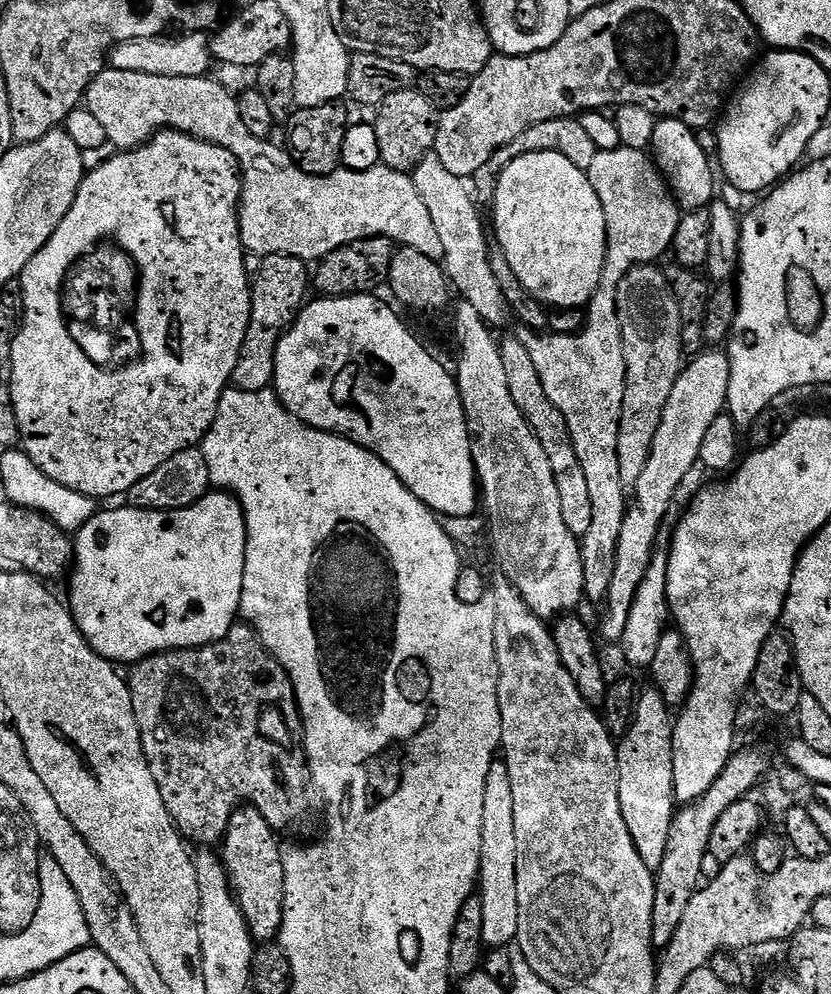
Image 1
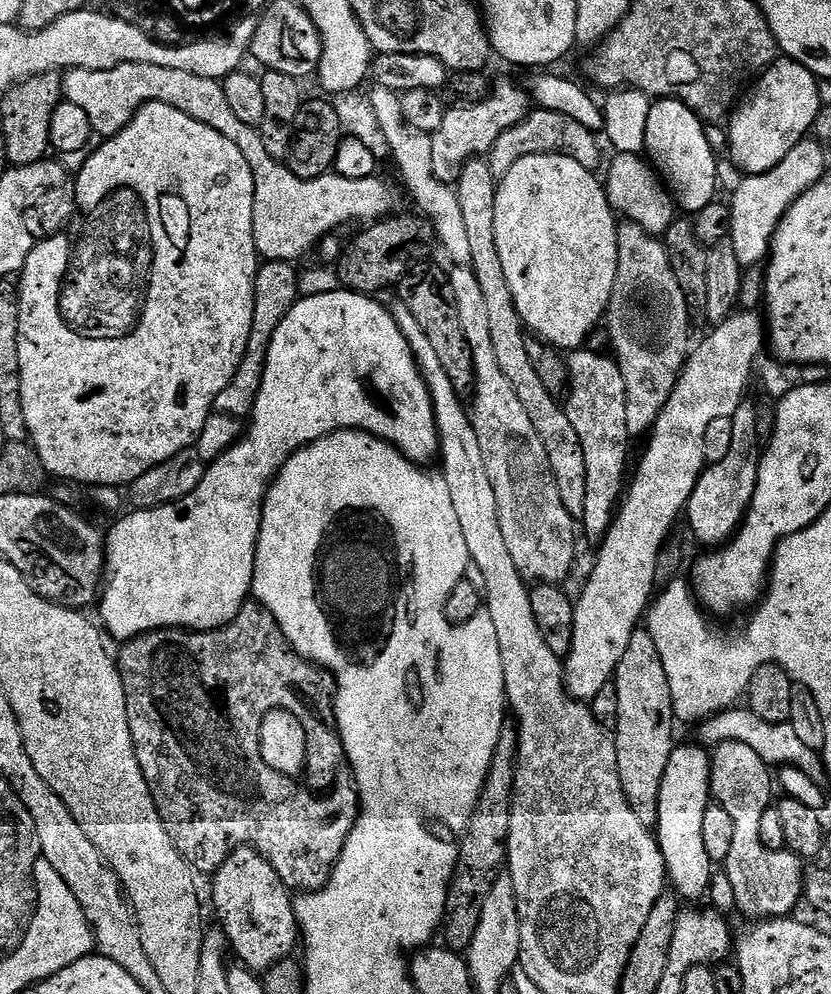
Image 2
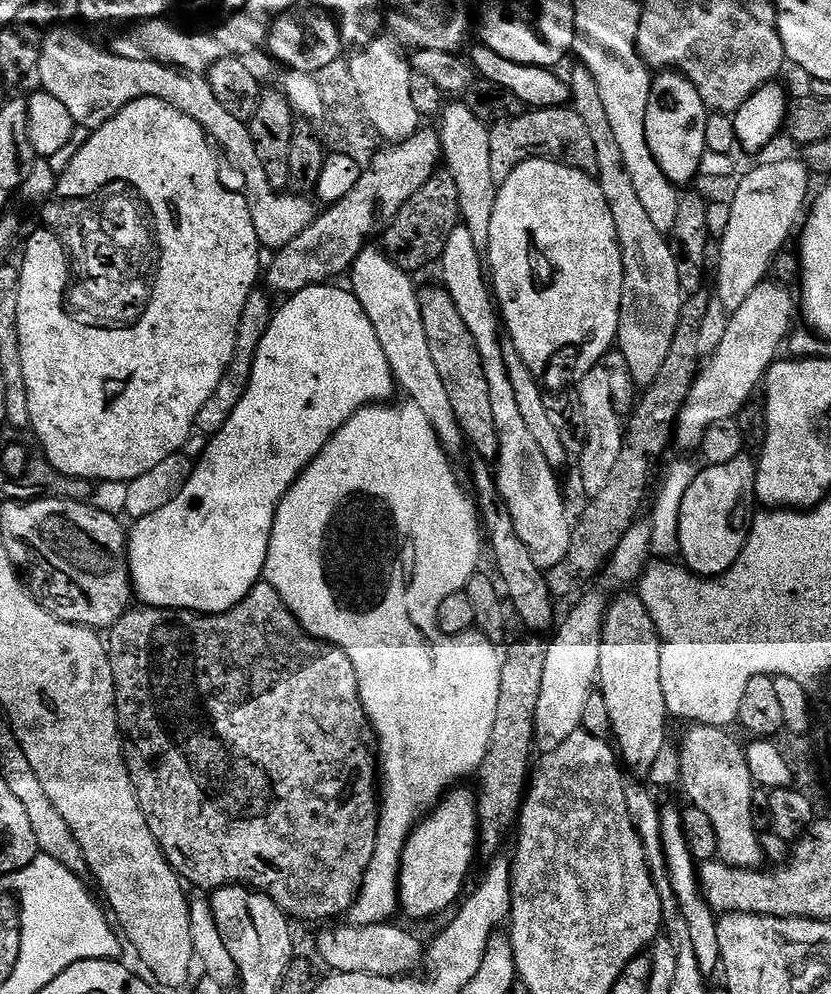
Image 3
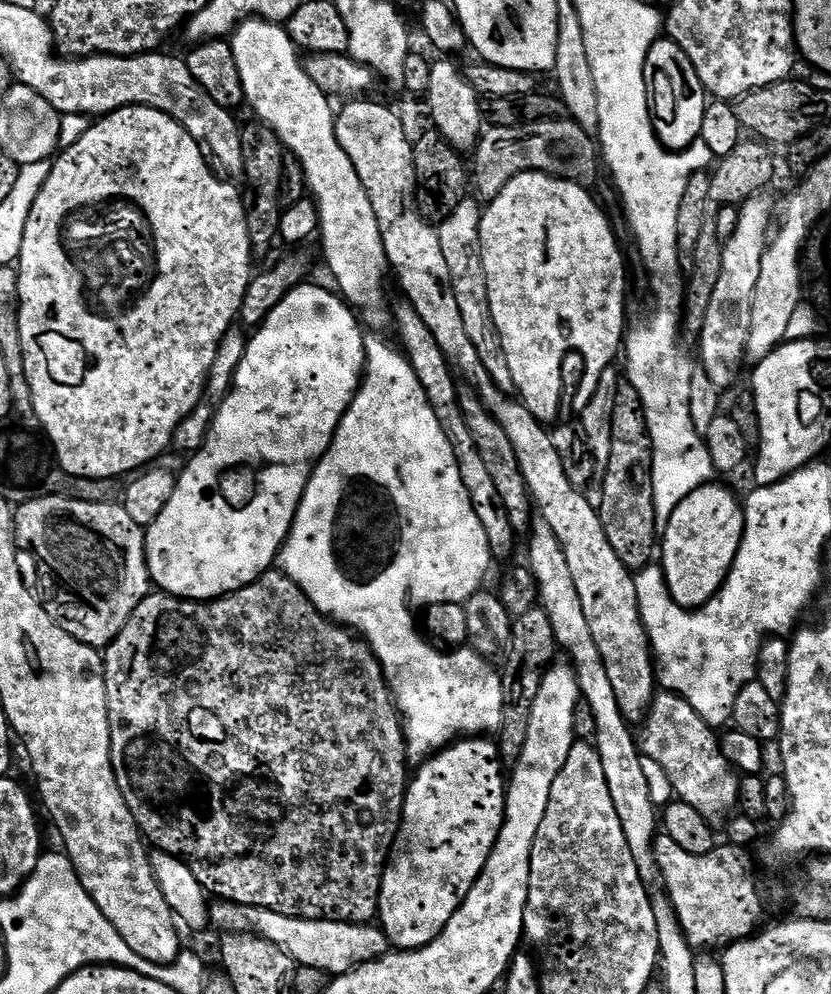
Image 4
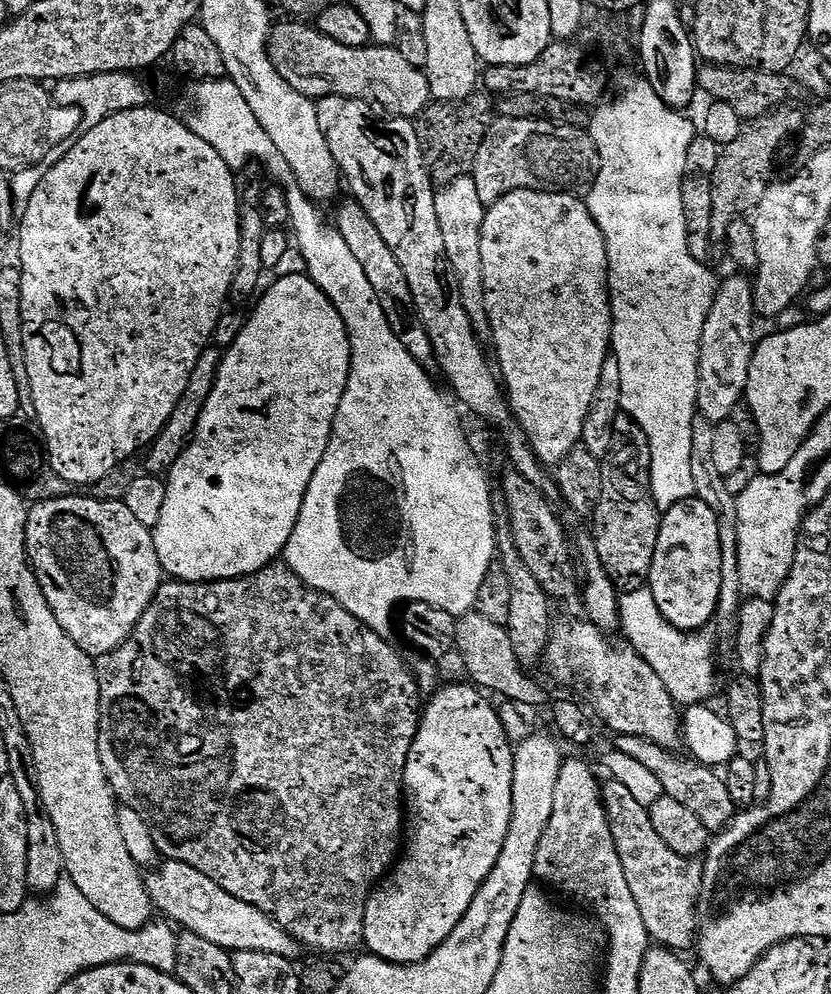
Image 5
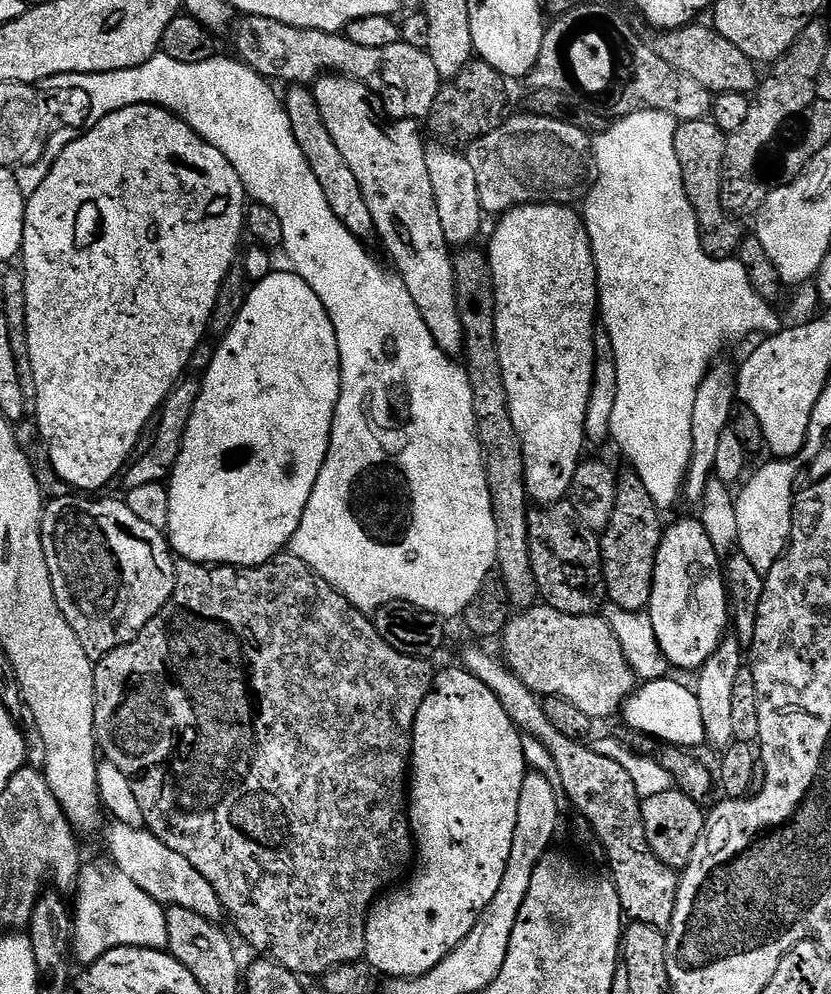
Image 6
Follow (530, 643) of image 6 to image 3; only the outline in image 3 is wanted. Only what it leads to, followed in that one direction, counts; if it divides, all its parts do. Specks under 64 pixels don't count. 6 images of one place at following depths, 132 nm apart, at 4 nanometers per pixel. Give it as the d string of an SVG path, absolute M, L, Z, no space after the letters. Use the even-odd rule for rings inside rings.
M692 724L689 727L689 732L685 734L684 741L681 742L680 748L678 747L678 755L680 758L680 784L684 792L689 796L691 807L702 810L706 814L706 818L710 818L714 822L714 834L718 834L718 850L720 851L719 859L723 863L734 866L735 868L760 868L765 863L766 857L764 850L760 845L760 832L758 831L758 820L753 815L753 808L755 806L755 792L758 789L757 785L752 783L752 775L750 774L750 766L746 766L746 754L742 744L739 744L734 737L731 736L731 731L722 728L711 728L705 724Z

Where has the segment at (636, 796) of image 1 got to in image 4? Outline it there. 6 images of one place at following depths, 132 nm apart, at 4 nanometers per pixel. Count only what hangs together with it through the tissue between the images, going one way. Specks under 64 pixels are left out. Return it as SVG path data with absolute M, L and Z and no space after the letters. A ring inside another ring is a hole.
M356 98L344 109L335 113L338 142L346 154L350 154L350 162L354 162L354 170L358 170L358 178L362 178L362 186L366 186L366 194L370 194L370 206L374 206L374 218L378 218L378 230L382 234L382 242L386 250L388 267L394 273L394 280L400 283L405 292L407 303L418 310L418 318L430 326L430 334L438 338L438 346L442 346L442 354L446 354L451 364L461 377L466 376L471 387L476 389L486 410L506 430L506 438L514 446L514 454L518 454L518 466L522 470L522 478L526 478L528 492L532 495L532 503L539 519L545 520L554 530L562 550L566 554L566 562L570 566L570 575L574 578L578 609L584 615L583 627L594 634L594 642L598 642L598 654L602 654L602 662L606 666L606 675L610 678L610 686L614 686L614 698L618 698L618 706L624 719L629 722L641 721L652 704L652 697L658 691L658 673L654 667L652 645L648 642L648 632L640 617L638 606L638 590L635 575L614 554L614 546L610 546L610 538L606 538L606 530L602 530L600 513L597 505L592 504L566 478L565 467L558 452L554 448L552 433L545 421L534 418L530 410L521 404L519 399L509 398L486 372L482 366L482 358L478 358L478 350L474 350L474 342L466 334L466 325L462 323L462 313L458 311L458 302L452 293L450 269L446 266L446 257L442 255L442 242L439 231L420 213L418 189L416 187L416 171L414 170L413 141L408 140L408 132L396 112L391 112L384 104L371 104L368 98Z

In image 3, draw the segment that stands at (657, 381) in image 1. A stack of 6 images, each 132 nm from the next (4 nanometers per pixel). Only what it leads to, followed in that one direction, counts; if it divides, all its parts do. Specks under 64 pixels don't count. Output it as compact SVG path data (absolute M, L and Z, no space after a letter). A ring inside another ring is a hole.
M573 64L572 73L566 76L568 88L572 91L570 106L578 118L586 122L594 141L594 150L598 153L598 170L594 175L602 194L606 194L610 214L614 214L614 230L618 230L624 263L616 344L626 356L636 385L647 386L658 378L658 370L662 370L662 362L666 362L666 354L670 354L670 342L674 342L674 332L678 330L678 318L682 314L686 295L678 282L678 266L674 262L669 237L660 232L654 222L650 222L650 214L646 214L638 199L638 190L634 190L634 182L630 182L630 170L626 170L614 126L610 126L598 82L594 82L594 74L590 74L584 64Z

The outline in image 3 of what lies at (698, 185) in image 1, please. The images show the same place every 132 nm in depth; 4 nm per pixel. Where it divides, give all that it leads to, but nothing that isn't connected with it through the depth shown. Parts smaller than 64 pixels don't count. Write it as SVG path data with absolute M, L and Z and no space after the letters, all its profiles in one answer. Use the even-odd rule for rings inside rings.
M664 70L653 79L646 106L646 142L662 174L677 186L688 184L700 176L700 161L708 151L706 122L709 115L698 90L694 90L692 83L679 72Z

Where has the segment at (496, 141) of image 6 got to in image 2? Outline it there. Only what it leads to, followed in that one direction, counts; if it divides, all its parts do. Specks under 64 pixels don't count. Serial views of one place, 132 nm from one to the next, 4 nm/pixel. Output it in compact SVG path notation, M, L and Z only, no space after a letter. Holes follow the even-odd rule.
M536 108L529 111L528 117L518 126L510 126L498 142L494 142L491 152L486 159L490 170L497 178L504 176L514 162L522 162L522 158L531 156L561 156L562 158L574 158L578 166L586 166L593 170L599 169L600 144L597 133L586 130L582 122L574 122L574 118L566 118L566 114L554 114L554 110Z

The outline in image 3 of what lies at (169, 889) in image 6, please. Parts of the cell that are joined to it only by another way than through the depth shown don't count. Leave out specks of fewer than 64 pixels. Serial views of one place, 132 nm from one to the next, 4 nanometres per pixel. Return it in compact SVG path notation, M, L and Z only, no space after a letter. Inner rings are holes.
M395 923L358 924L348 928L332 928L316 940L320 956L329 964L332 972L370 974L371 976L406 976L421 967L426 948L416 936L404 928L395 928Z

